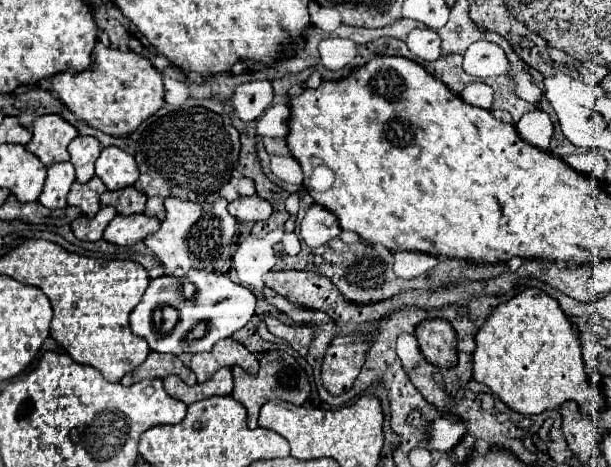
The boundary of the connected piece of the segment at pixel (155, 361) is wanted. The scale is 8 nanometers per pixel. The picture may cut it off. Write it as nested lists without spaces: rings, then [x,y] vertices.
[[[151,352],[151,354],[147,356],[147,360],[145,360],[141,366],[137,366],[133,372],[129,372],[129,374],[125,374],[125,376],[121,378],[121,384],[123,384],[123,386],[131,386],[131,384],[135,384],[135,382],[139,382],[139,380],[165,378],[165,376],[169,376],[169,374],[179,376],[179,378],[181,378],[185,384],[189,384],[189,386],[197,384],[195,374],[193,374],[177,356],[159,354],[159,352]]]

